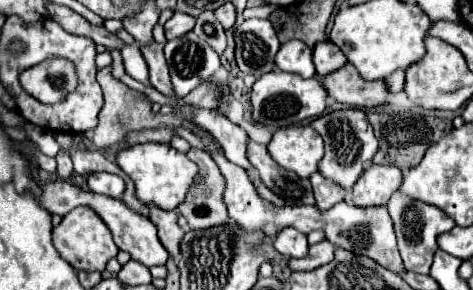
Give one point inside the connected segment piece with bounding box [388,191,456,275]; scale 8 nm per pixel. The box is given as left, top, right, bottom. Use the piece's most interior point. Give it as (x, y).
(417, 225)

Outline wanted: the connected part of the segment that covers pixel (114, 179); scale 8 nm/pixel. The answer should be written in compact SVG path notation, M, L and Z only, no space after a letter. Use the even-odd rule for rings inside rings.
M92 173L88 175L88 187L94 193L108 195L112 199L120 199L124 193L124 181L112 173Z

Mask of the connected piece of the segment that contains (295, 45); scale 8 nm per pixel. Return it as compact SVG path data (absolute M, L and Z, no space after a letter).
M286 41L278 49L276 65L280 71L298 73L300 77L314 77L316 69L312 65L312 49L302 45L302 41Z

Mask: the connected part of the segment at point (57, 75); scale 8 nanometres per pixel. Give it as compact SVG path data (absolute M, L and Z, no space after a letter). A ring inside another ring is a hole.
M52 57L22 71L20 85L38 101L54 105L64 101L66 93L78 87L78 75L70 61Z

